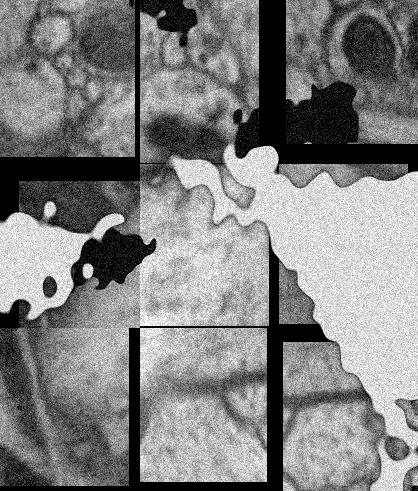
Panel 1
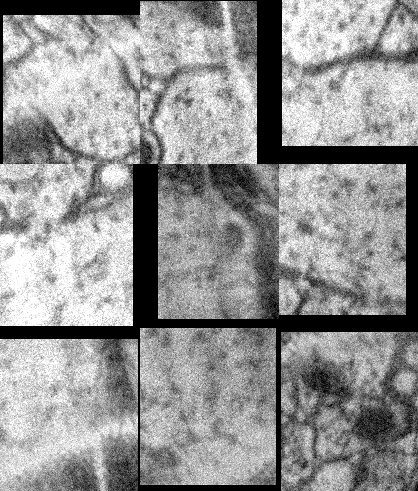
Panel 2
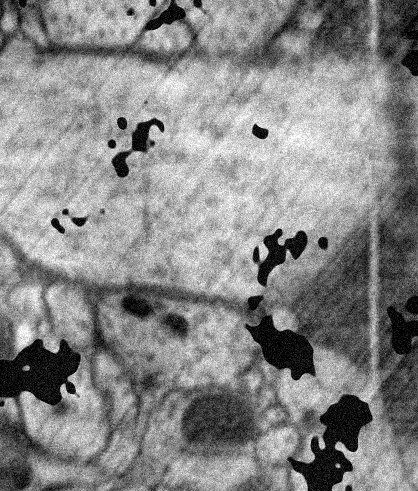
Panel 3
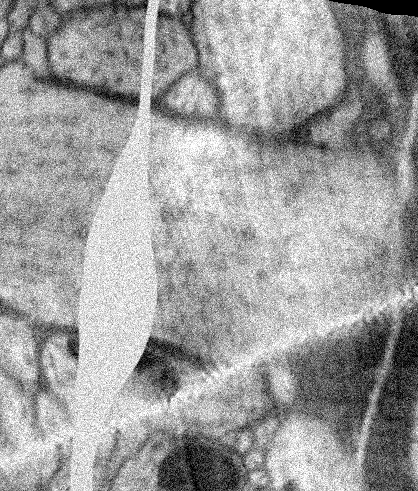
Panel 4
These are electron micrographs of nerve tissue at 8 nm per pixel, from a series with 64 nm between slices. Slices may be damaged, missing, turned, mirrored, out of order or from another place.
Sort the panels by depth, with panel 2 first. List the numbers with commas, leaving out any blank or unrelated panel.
2, 3, 4, 1

